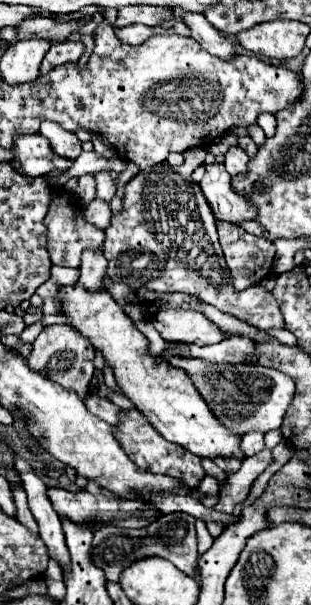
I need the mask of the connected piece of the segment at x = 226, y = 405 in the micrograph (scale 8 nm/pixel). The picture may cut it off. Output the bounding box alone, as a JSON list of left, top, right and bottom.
[170,358,294,434]

